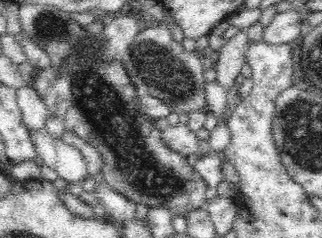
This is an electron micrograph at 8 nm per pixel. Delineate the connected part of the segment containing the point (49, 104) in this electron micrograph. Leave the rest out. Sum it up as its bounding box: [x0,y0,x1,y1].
[32,19,209,215]

